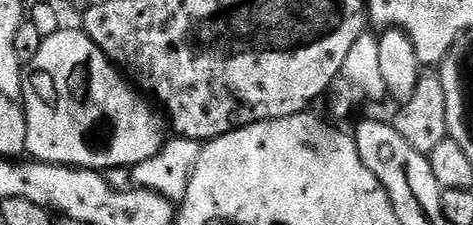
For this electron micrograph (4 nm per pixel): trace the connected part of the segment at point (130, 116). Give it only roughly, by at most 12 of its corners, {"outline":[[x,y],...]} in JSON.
{"outline":[[84,30],[22,74],[26,152],[108,173],[164,148],[157,108]]}

